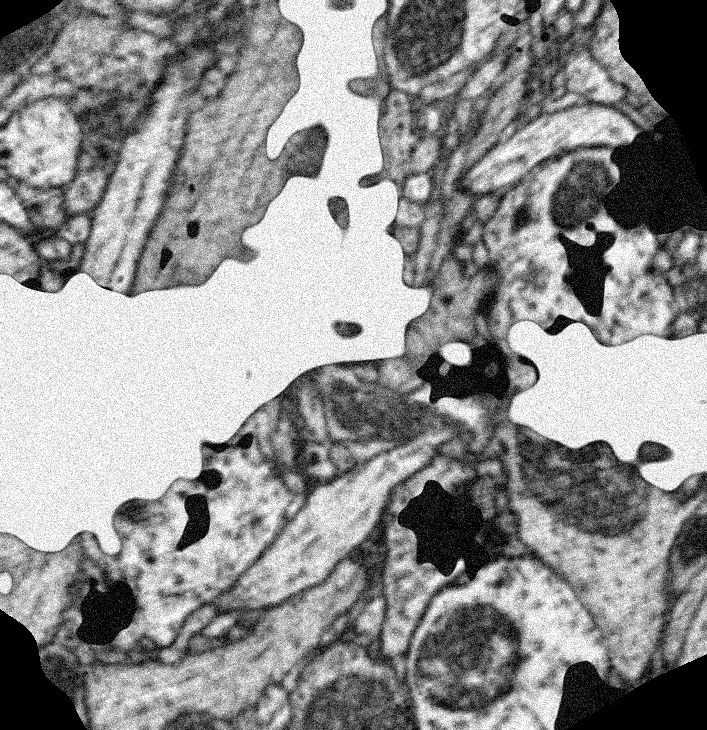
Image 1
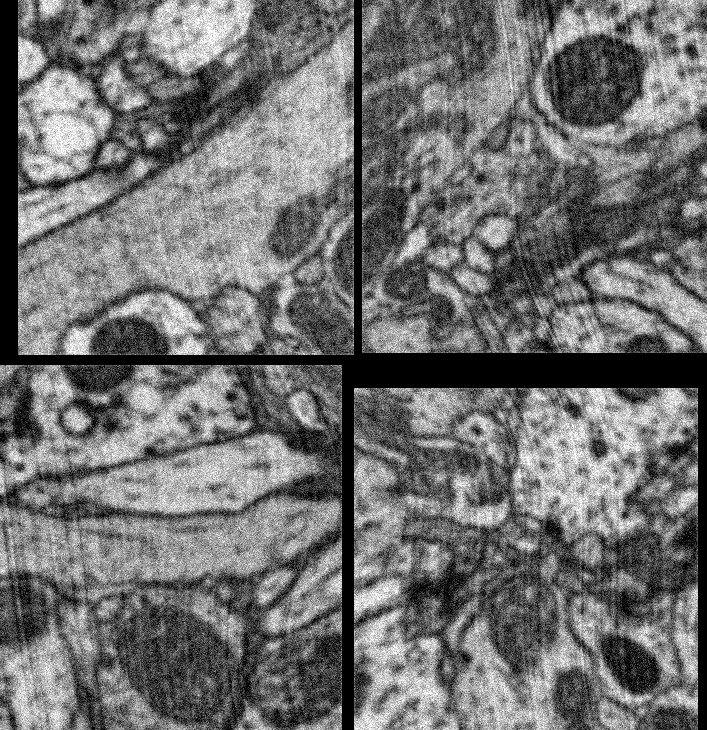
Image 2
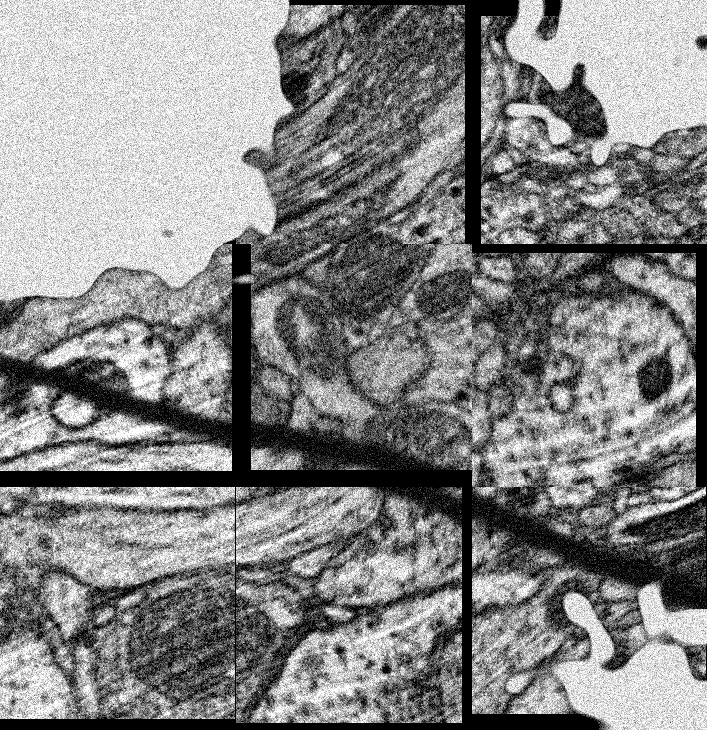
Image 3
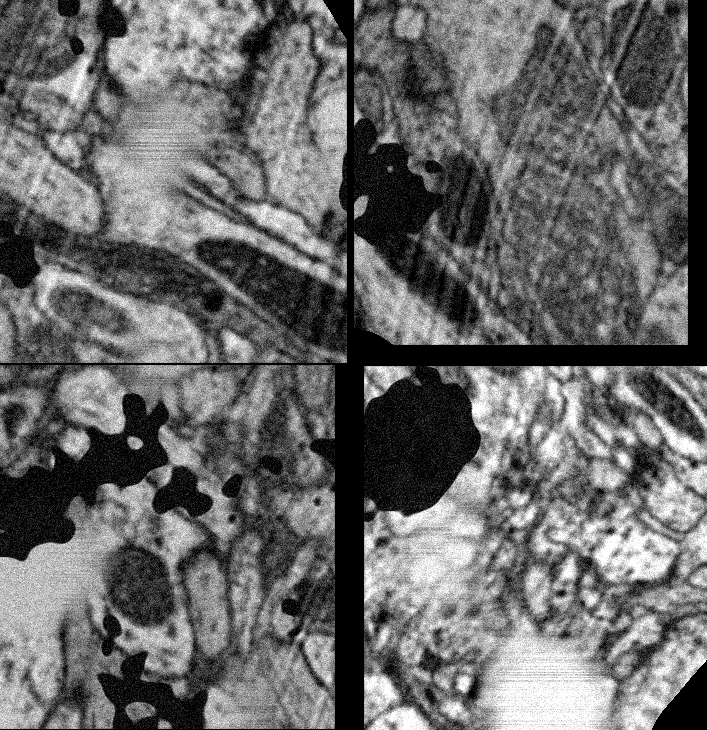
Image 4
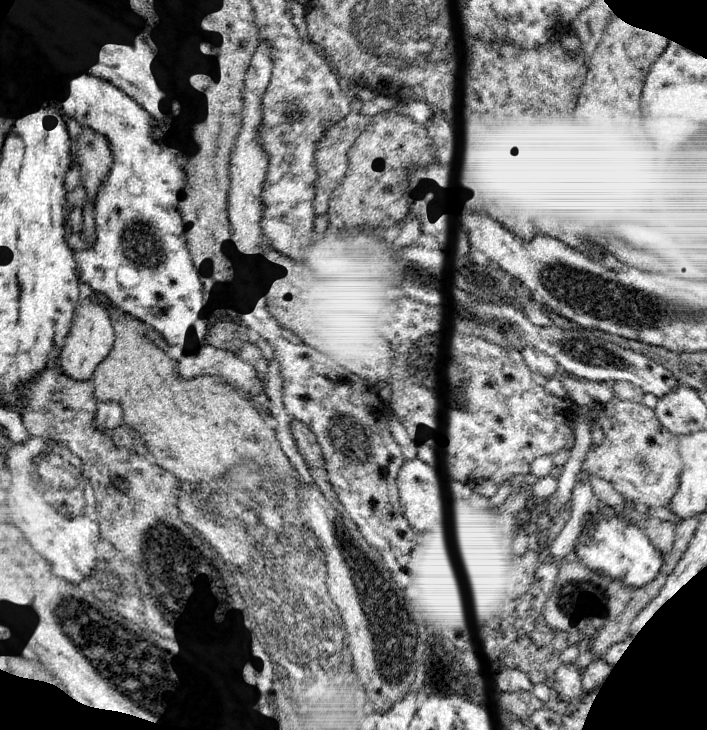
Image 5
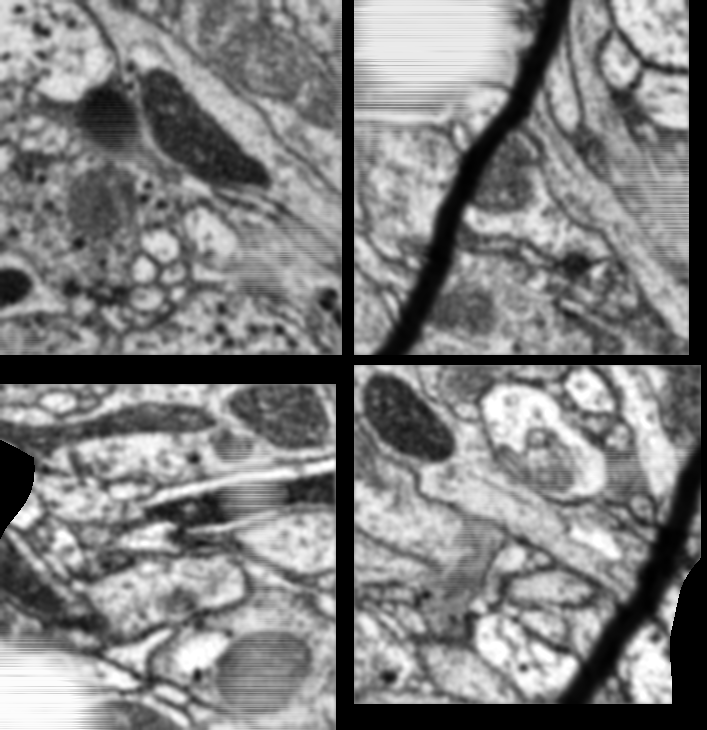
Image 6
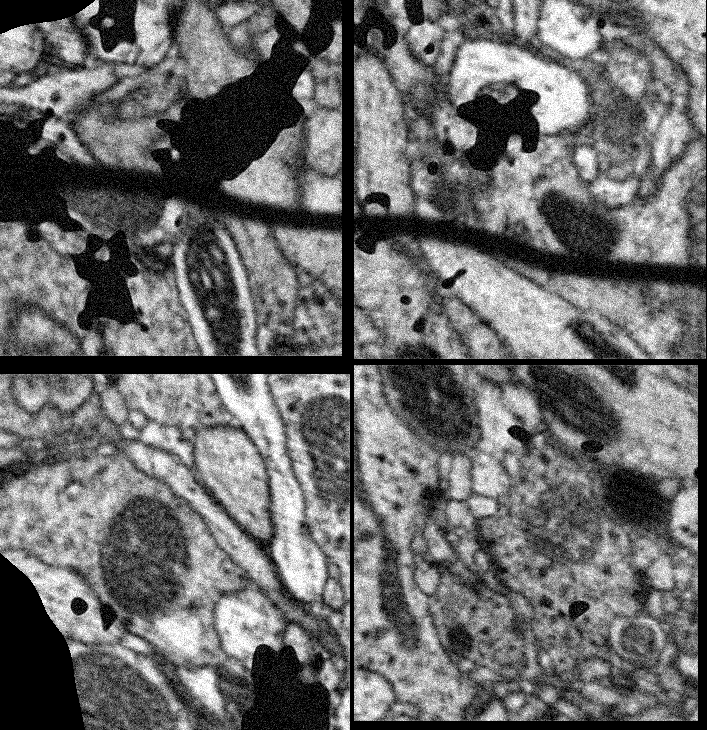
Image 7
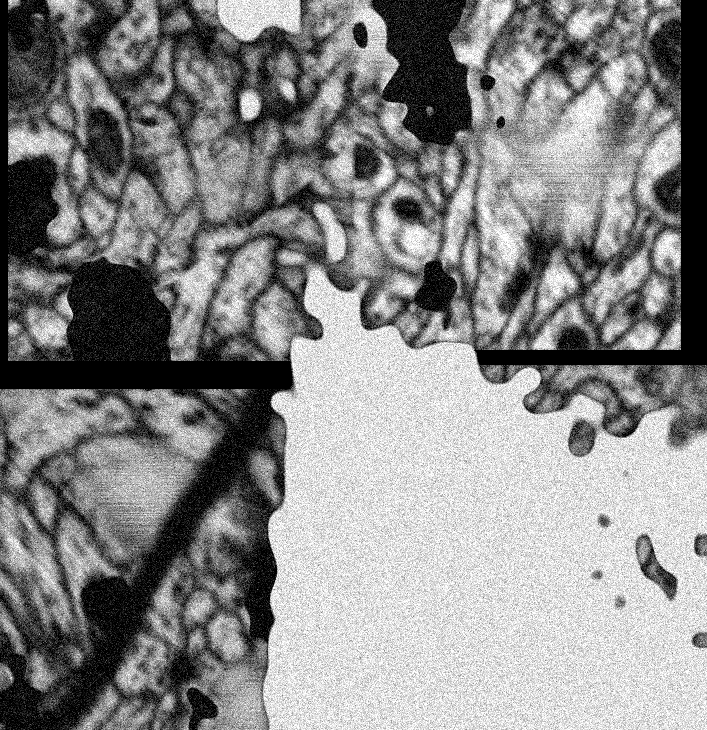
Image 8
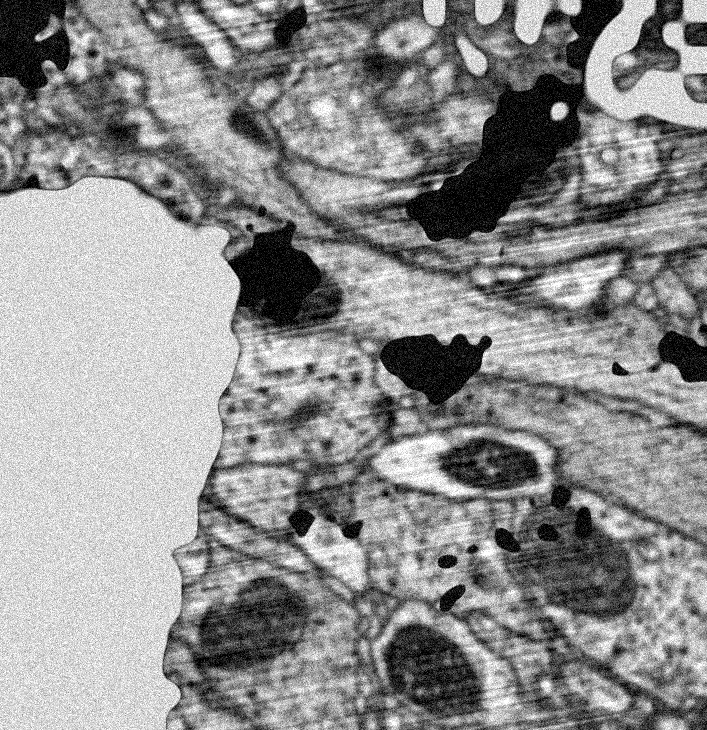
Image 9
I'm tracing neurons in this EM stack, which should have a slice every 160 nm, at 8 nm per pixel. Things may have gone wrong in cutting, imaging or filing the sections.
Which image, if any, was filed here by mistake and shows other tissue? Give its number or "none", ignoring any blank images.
8

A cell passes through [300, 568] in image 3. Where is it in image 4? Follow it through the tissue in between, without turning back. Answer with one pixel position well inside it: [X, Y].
[62, 145]

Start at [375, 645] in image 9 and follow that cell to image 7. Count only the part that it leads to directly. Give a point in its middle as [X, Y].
[41, 351]

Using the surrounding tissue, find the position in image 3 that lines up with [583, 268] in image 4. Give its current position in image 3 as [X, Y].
[412, 69]

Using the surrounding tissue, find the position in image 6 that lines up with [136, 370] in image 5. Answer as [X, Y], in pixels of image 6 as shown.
[524, 590]

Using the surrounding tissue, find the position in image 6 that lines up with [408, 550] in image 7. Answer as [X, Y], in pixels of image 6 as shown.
[105, 402]

